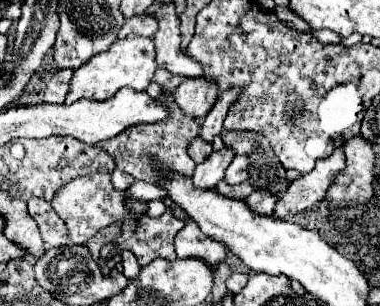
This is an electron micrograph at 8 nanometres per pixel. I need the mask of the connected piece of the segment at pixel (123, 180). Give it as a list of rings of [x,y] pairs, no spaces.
[[[116,169],[116,171],[112,173],[112,187],[114,187],[114,189],[126,191],[132,183],[134,183],[134,177],[132,177],[132,175],[126,175],[126,173],[120,171],[120,169]]]

